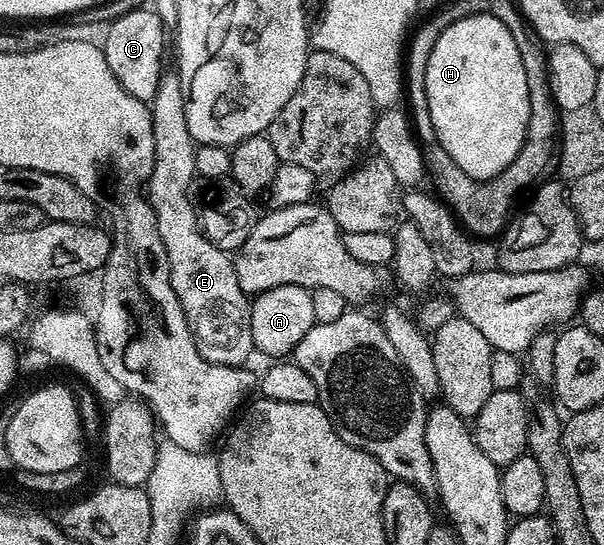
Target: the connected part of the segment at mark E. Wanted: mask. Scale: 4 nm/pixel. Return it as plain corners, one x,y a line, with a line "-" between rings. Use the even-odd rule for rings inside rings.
166,70
164,74
162,74
159,85
155,89
155,97
148,102
149,112
151,113
151,133
155,137
155,157
153,158
153,168
149,174
149,181
147,184
147,198
151,205
151,209
155,213
155,221
159,224
159,237
163,237
163,246
167,249
167,261
171,265
171,289
175,289
175,293
181,302
181,308
185,314
185,319
189,323
189,332
193,334
195,349
199,349
199,353
209,363
218,363
219,365
227,365
228,367
239,367
248,364
250,362
248,360
249,354
254,354
255,351
253,338
251,337
251,313
249,312
251,303
245,292
241,290
239,277
235,277
235,269
233,268
230,252
220,251
220,249
201,231
201,224
197,222
197,209
194,200
191,198
191,191
189,195
189,186
192,185
193,179
195,180
195,176
197,175
195,155
197,153
198,144
193,142
191,129
187,129
187,109
185,108
187,87
183,82
183,79
180,79
182,76
178,74
176,70
174,71
175,72

